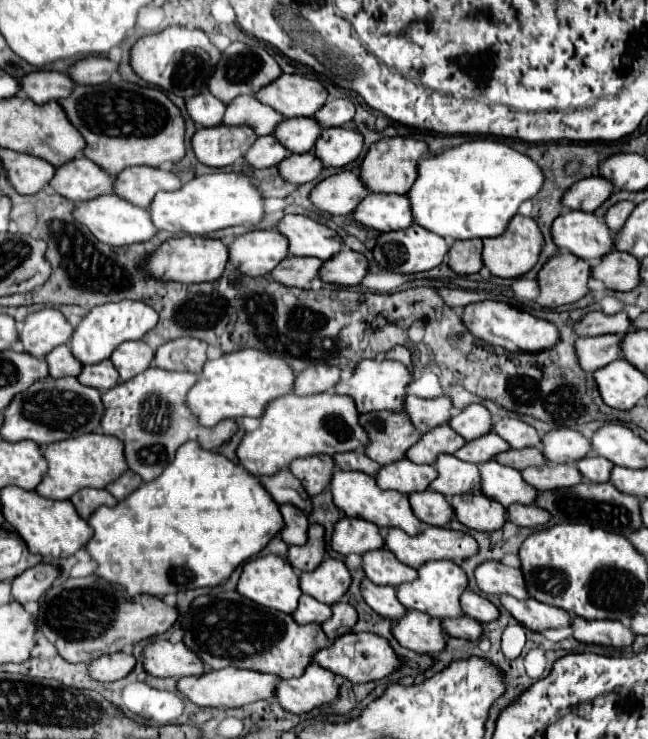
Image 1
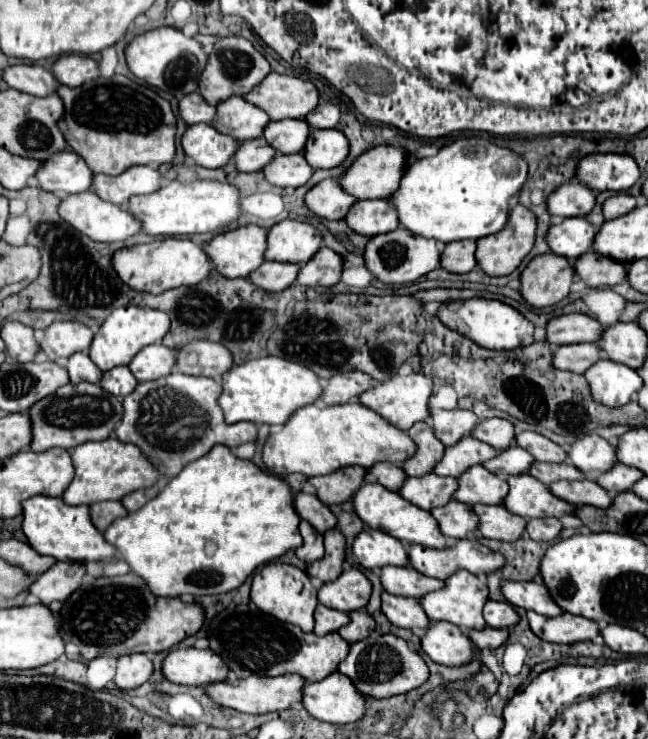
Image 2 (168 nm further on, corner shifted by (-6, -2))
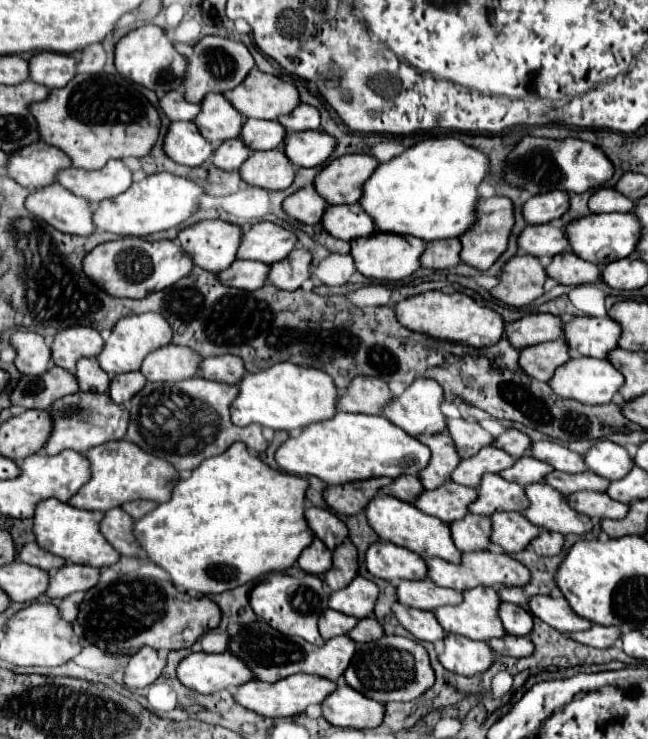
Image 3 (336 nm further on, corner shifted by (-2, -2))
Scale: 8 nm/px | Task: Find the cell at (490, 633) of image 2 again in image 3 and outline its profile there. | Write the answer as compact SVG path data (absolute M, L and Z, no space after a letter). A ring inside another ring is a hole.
M504 636L504 638L494 638L488 642L492 650L498 656L514 656L514 658L524 658L534 652L534 644L528 636Z

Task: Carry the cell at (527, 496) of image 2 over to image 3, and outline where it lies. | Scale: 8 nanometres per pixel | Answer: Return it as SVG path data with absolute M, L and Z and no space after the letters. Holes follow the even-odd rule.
M548 484L526 486L530 508L524 516L538 528L560 532L560 534L586 534L592 530L592 520L568 506L568 500Z

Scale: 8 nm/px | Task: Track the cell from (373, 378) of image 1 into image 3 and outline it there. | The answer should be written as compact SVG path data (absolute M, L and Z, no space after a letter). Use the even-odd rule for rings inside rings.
M418 378L402 396L394 398L394 402L384 410L384 416L414 438L420 434L440 434L448 428L446 416L440 410L442 402L444 390L436 380Z

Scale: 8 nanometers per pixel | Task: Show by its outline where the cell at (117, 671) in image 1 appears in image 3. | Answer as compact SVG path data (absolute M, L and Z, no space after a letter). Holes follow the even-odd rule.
M142 648L134 656L130 656L130 662L128 662L126 674L124 674L124 684L130 690L146 688L152 682L156 682L156 678L162 674L164 668L166 668L164 652L158 652L152 648Z

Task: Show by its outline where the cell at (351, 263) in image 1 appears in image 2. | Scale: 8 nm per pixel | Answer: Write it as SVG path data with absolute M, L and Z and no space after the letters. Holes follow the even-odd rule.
M320 248L320 252L302 266L298 274L298 284L304 286L336 286L344 270L344 258L330 248Z

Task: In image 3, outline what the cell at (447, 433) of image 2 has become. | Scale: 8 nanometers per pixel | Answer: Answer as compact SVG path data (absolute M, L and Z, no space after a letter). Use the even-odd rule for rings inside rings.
M448 420L448 432L456 442L458 454L462 458L470 458L472 454L480 452L484 446L494 444L494 436L488 434L478 422L474 420Z

